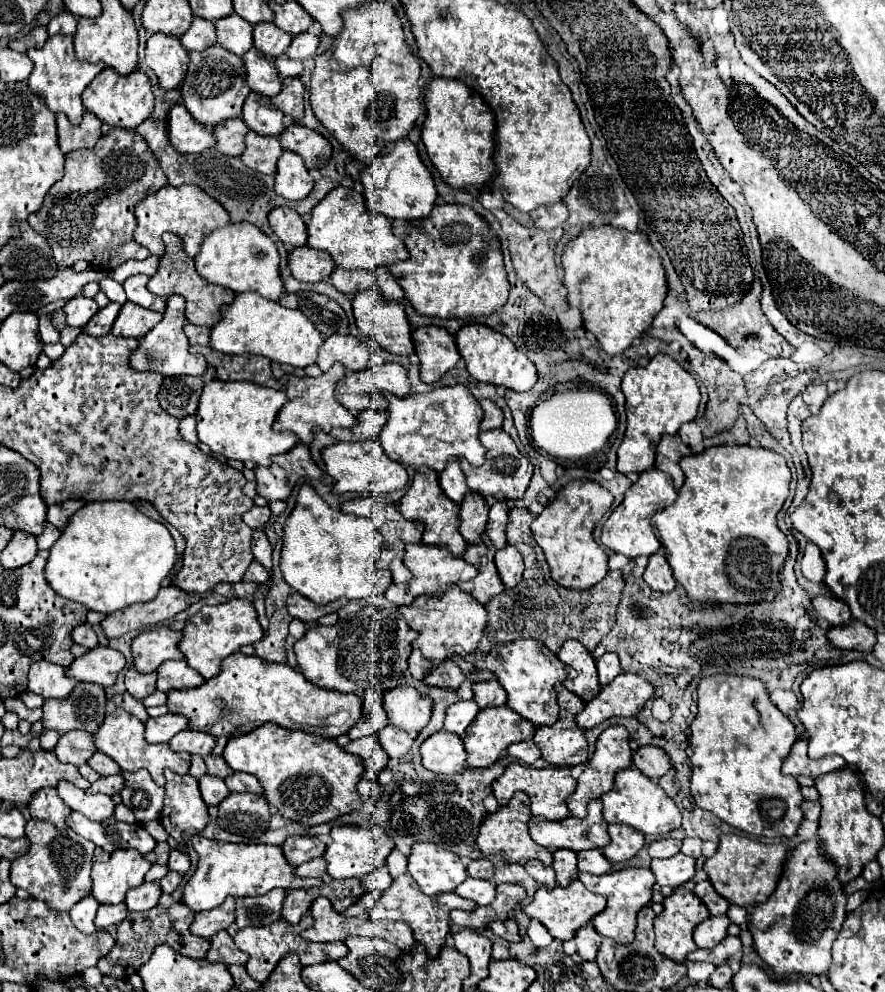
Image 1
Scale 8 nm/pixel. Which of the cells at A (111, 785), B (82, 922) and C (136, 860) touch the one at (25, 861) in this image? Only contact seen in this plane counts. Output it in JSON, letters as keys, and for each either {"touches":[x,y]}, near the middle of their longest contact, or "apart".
{"A":"apart","B":{"touches":[79,901]},"C":{"touches":[90,870]}}

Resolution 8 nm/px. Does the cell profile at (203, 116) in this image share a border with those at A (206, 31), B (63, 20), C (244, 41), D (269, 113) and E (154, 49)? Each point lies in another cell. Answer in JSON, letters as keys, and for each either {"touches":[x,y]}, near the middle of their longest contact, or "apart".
{"A":{"touches":[203,50]},"B":"apart","C":{"touches":[228,50]},"D":{"touches":[243,104]},"E":{"touches":[186,70]}}

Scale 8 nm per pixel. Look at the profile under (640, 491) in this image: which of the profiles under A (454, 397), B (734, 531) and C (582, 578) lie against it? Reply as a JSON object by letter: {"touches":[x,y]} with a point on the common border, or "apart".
{"A":"apart","B":{"touches":[654,527]},"C":{"touches":[604,548]}}

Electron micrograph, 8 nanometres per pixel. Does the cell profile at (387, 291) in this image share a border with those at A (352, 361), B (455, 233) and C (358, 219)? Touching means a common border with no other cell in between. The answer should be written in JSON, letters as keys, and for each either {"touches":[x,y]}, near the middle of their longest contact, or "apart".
{"A":"apart","B":{"touches":[397,282]},"C":{"touches":[380,266]}}

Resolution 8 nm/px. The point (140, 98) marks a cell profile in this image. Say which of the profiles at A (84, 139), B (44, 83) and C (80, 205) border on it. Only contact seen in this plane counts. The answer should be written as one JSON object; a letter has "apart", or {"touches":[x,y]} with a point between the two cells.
{"A":{"touches":[95,115]},"B":{"touches":[87,86]},"C":{"touches":[123,128]}}

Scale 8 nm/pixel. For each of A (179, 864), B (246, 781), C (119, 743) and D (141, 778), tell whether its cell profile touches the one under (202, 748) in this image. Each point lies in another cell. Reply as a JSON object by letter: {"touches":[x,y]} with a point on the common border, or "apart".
{"A":"apart","B":"apart","C":{"touches":[178,752]},"D":"apart"}

